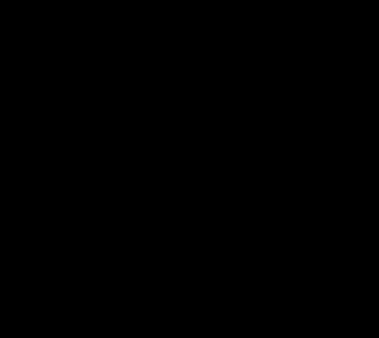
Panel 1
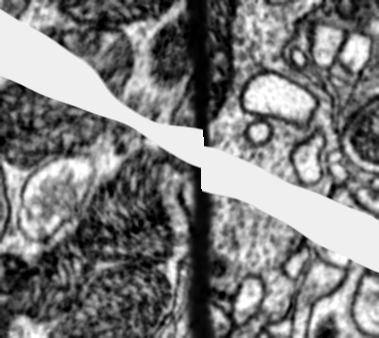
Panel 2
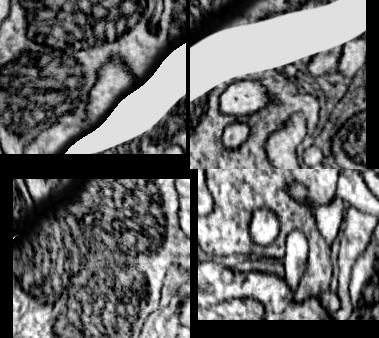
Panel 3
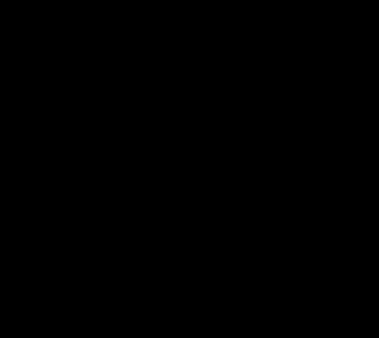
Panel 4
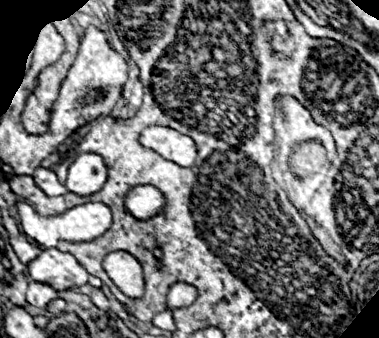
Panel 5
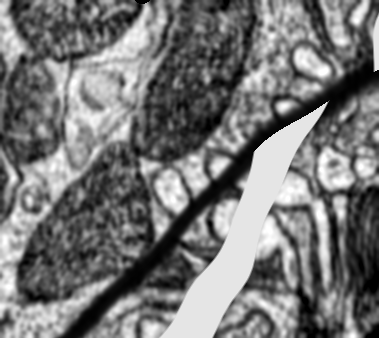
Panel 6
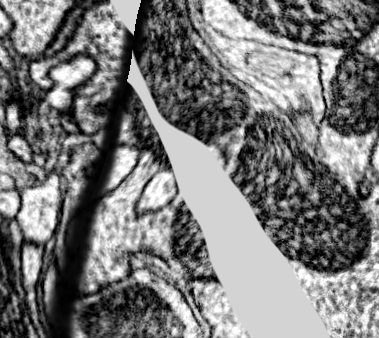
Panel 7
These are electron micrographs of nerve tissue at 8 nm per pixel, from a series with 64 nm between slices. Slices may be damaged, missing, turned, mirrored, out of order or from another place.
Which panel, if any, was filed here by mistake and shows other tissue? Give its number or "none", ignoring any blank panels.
none

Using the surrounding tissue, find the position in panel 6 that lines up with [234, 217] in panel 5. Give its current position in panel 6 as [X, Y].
[185, 106]

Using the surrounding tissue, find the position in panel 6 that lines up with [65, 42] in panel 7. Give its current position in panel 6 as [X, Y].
[309, 37]

